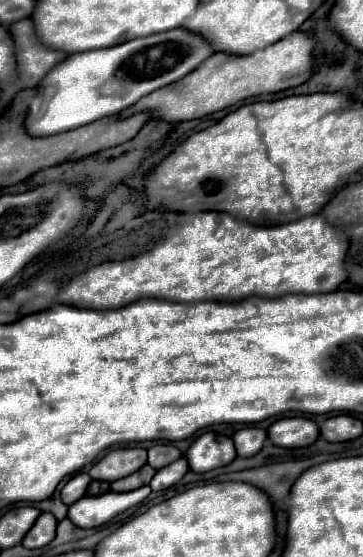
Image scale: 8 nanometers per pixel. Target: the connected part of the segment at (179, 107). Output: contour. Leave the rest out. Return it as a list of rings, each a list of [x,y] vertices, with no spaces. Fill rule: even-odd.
[[[292,32],[290,36],[250,56],[232,56],[222,52],[212,54],[210,58],[206,58],[206,62],[202,62],[202,66],[198,66],[198,70],[192,70],[190,74],[186,74],[186,78],[180,78],[178,82],[172,82],[170,86],[164,86],[162,90],[154,90],[154,94],[148,94],[134,106],[126,108],[122,114],[118,114],[118,118],[130,118],[136,112],[148,112],[156,120],[184,122],[184,120],[202,118],[212,112],[230,108],[238,104],[240,100],[246,100],[252,96],[274,94],[274,92],[294,88],[310,78],[314,44],[316,44],[314,34]]]

